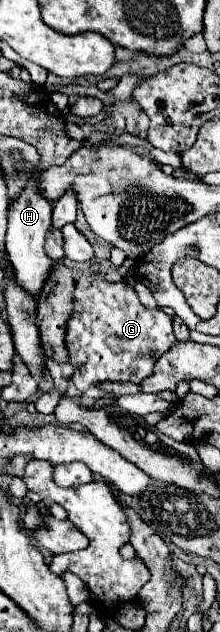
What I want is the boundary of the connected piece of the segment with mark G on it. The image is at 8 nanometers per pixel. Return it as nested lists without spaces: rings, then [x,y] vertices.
[[[83,273],[77,279],[75,287],[75,309],[67,323],[67,335],[65,343],[69,349],[69,361],[81,365],[79,371],[73,373],[75,387],[83,393],[91,383],[97,381],[131,381],[141,383],[145,377],[153,373],[153,365],[161,357],[161,353],[167,353],[173,343],[177,341],[173,335],[173,319],[163,309],[147,309],[139,303],[137,293],[123,281],[109,283],[103,275],[89,275]]]

